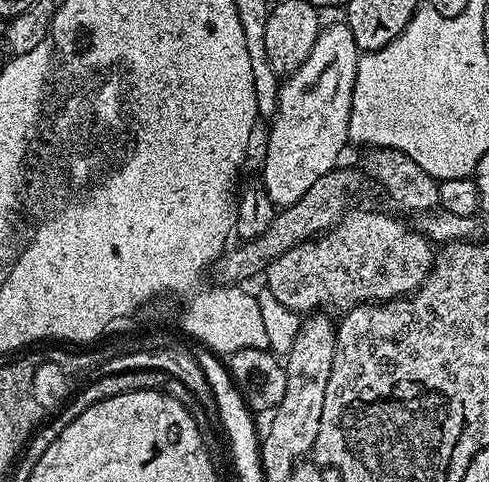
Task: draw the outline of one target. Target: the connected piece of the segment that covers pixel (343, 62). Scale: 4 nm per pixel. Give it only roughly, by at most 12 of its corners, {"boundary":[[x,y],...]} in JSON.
{"boundary":[[317,34],[278,89],[261,175],[295,205],[350,142],[359,52]]}

